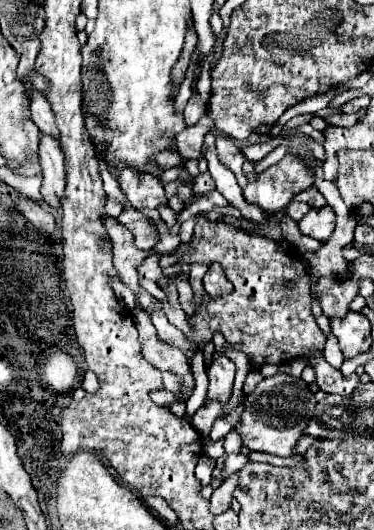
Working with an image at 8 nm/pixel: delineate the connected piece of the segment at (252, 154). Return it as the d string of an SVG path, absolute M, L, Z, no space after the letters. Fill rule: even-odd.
M277 136L269 141L260 142L248 147L242 148L242 153L244 153L245 159L249 161L260 161L267 154L278 147L282 142L282 137Z

